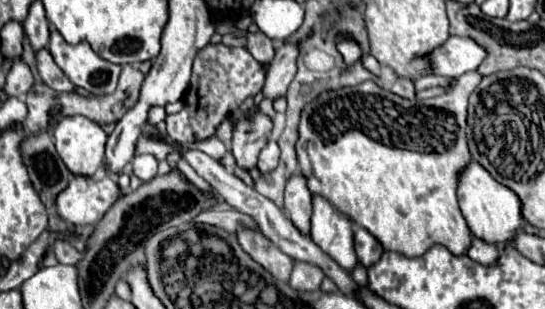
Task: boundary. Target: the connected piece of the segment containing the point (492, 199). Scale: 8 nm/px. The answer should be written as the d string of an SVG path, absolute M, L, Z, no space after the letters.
M469 163L467 169L459 177L459 189L457 189L459 205L463 211L463 217L471 229L471 233L477 239L487 239L487 243L495 245L507 245L513 241L513 237L523 227L523 215L521 215L521 201L509 187L497 183L487 169L483 169L479 163Z

